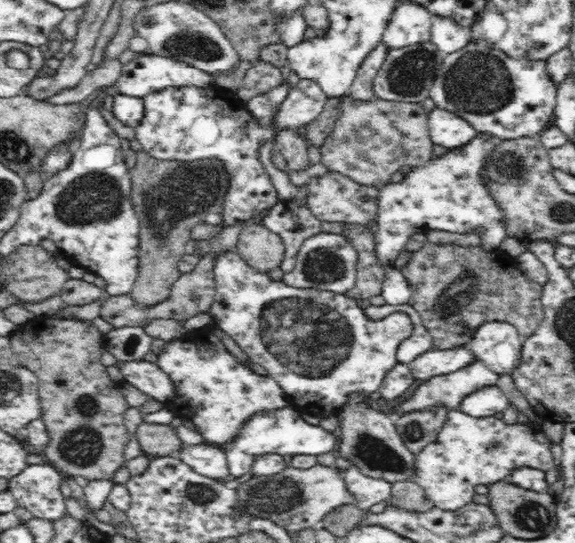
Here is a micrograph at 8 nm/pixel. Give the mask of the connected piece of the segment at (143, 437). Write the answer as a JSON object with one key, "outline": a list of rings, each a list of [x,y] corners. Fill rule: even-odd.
{"outline":[[[141,422],[135,431],[142,452],[148,455],[171,455],[178,453],[184,443],[176,436],[176,428],[170,424]]]}

